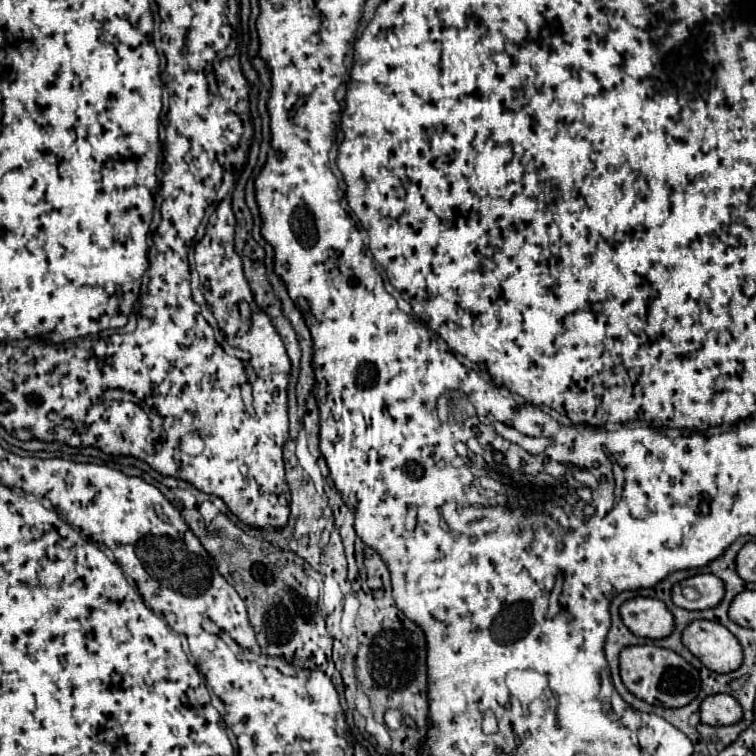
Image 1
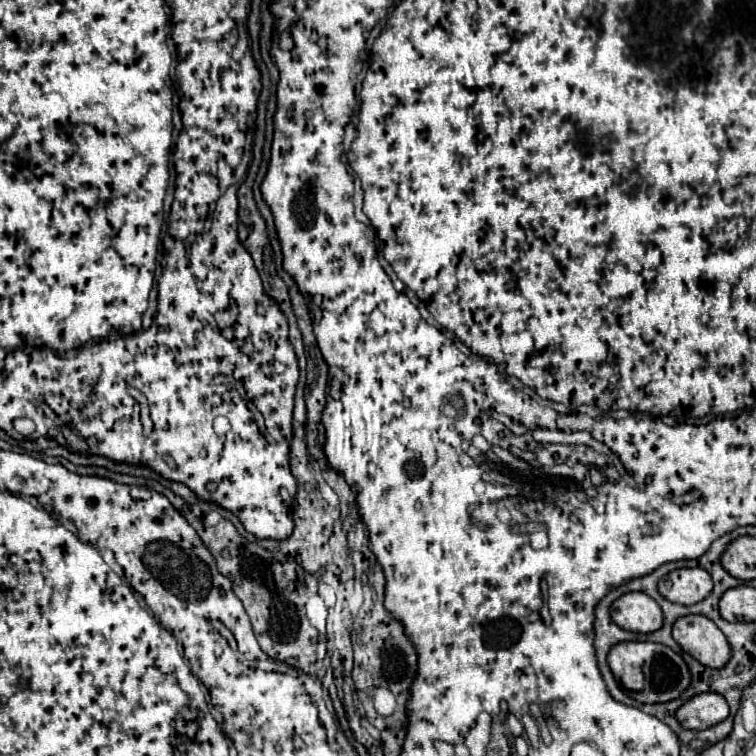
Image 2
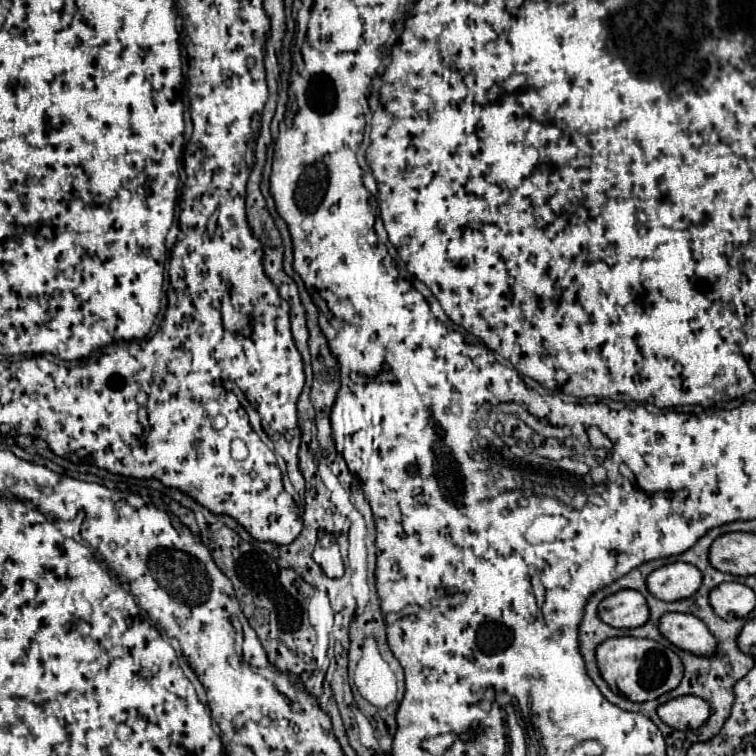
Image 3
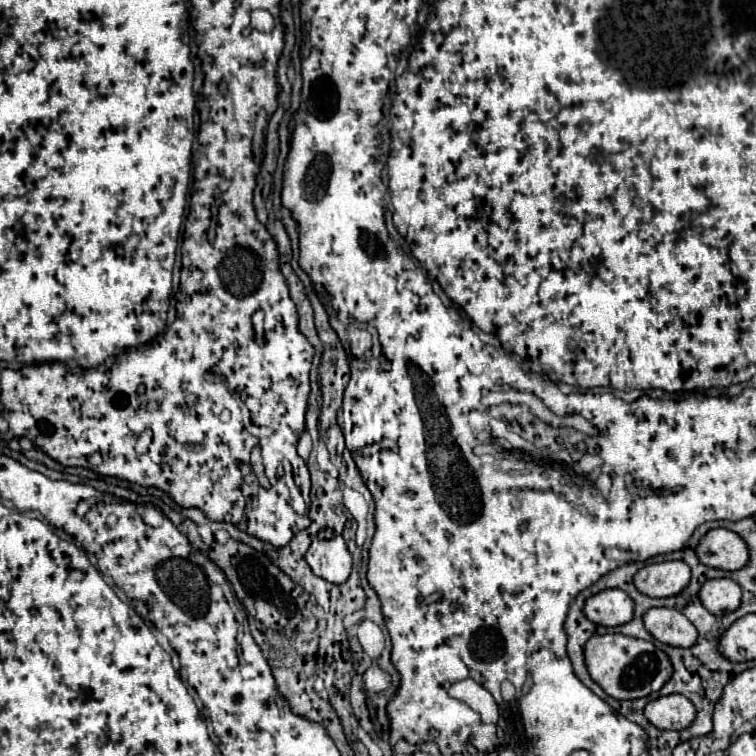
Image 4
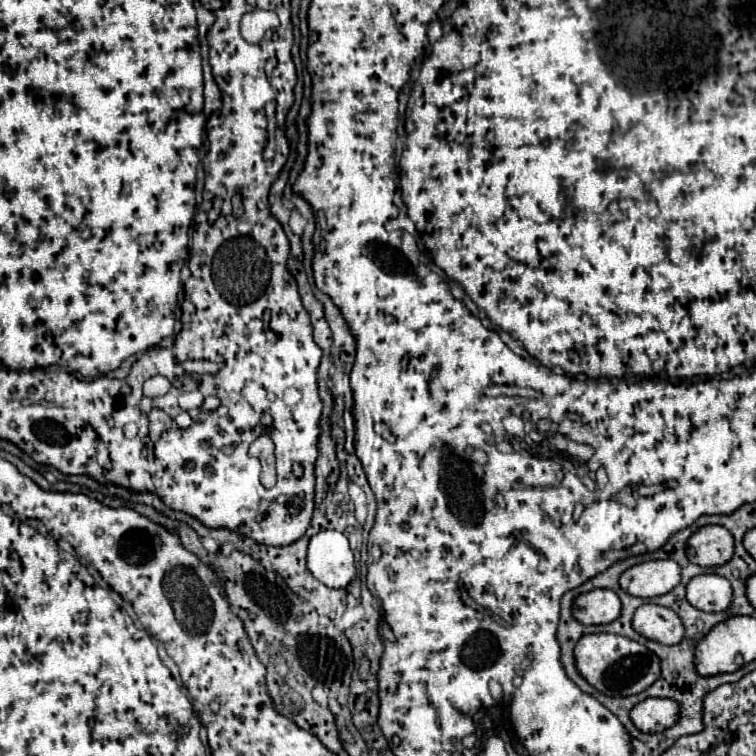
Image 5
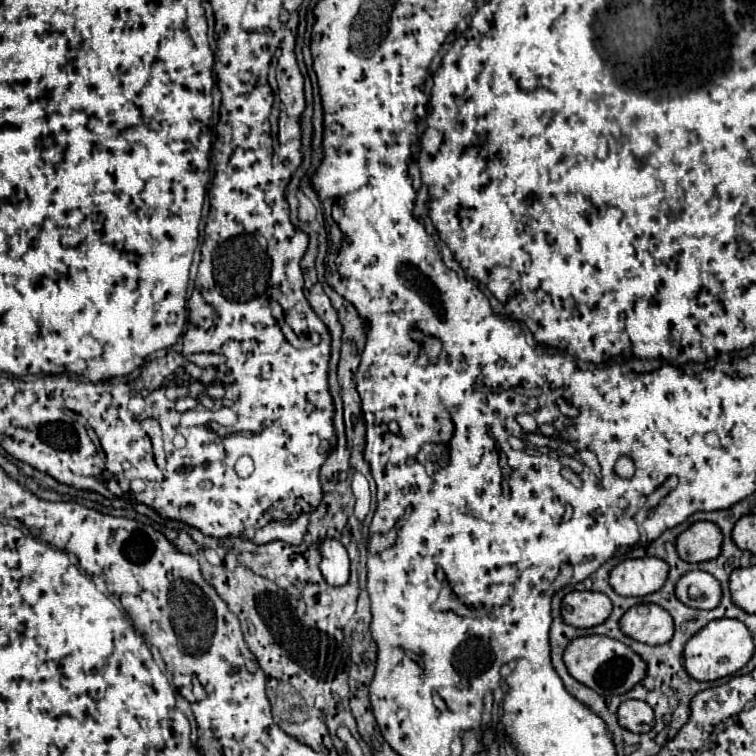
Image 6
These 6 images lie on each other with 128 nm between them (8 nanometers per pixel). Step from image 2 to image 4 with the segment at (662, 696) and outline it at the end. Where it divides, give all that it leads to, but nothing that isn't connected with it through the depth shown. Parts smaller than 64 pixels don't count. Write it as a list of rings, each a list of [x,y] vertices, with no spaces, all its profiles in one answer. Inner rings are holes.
[[[624,634],[592,636],[584,644],[584,658],[592,680],[616,700],[644,698],[652,692],[658,692],[668,682],[668,676],[672,676],[672,664],[662,650],[658,650],[652,642]]]

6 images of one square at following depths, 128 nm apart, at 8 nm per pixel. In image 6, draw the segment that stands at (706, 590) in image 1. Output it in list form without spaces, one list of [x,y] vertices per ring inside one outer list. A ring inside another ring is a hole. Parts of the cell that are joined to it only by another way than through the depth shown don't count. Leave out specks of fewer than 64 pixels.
[[[660,558],[624,560],[612,568],[608,582],[620,596],[648,596],[664,586],[668,564]]]

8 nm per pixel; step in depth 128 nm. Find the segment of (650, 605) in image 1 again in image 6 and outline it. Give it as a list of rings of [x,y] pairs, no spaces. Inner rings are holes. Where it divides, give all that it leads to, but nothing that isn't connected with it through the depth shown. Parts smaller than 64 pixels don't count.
[[[568,592],[562,600],[562,620],[574,628],[602,624],[612,612],[612,602],[602,592]]]

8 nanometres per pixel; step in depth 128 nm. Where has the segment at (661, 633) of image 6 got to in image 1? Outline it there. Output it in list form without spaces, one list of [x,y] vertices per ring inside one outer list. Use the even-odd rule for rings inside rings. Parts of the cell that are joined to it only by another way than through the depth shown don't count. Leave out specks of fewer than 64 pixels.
[[[694,620],[682,632],[684,646],[710,670],[732,672],[740,666],[740,642],[728,628],[712,620]]]

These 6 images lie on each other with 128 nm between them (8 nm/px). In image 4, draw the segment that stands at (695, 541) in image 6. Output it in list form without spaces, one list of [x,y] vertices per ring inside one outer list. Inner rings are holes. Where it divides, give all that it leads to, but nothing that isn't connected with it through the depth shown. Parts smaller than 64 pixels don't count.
[[[726,528],[708,530],[698,546],[696,556],[704,566],[720,570],[736,570],[748,562],[748,548],[736,532]]]

